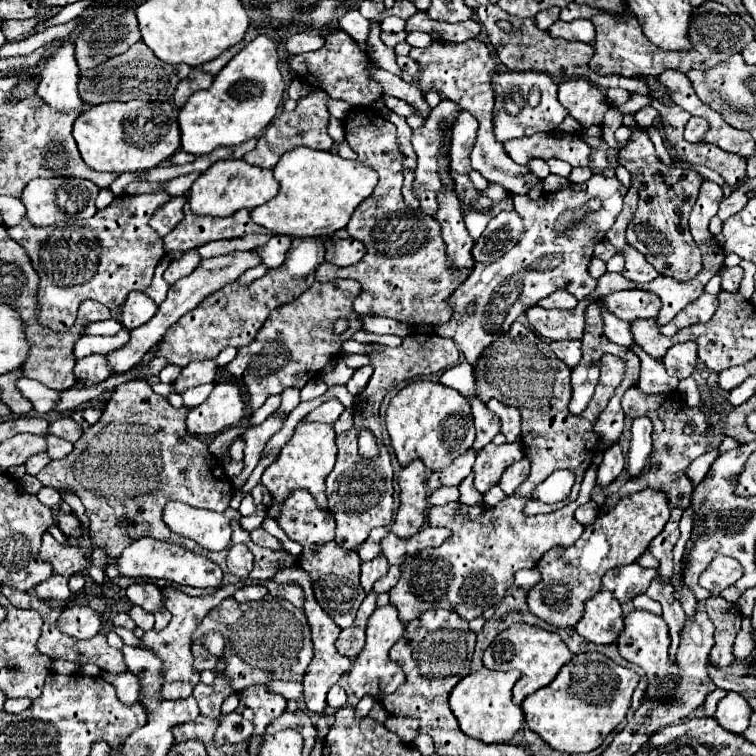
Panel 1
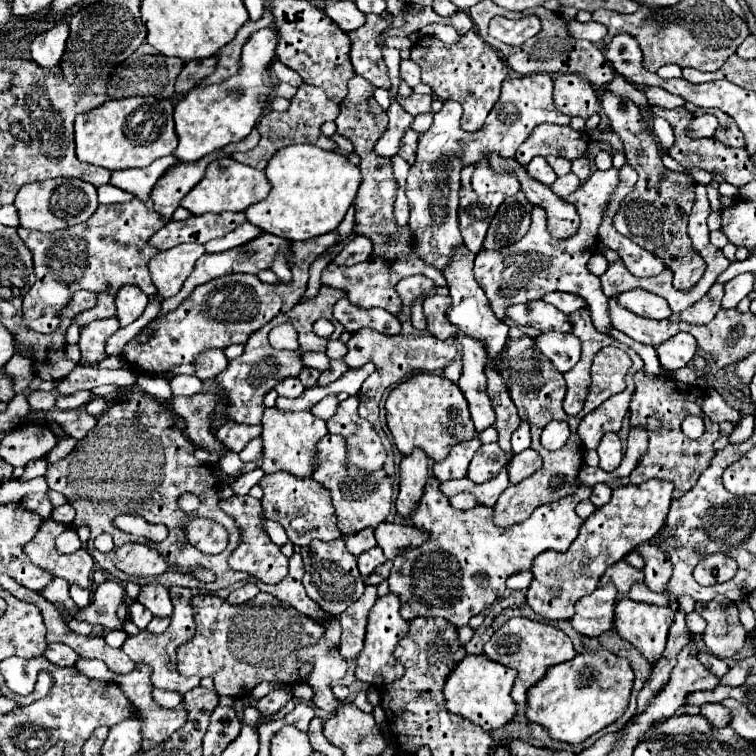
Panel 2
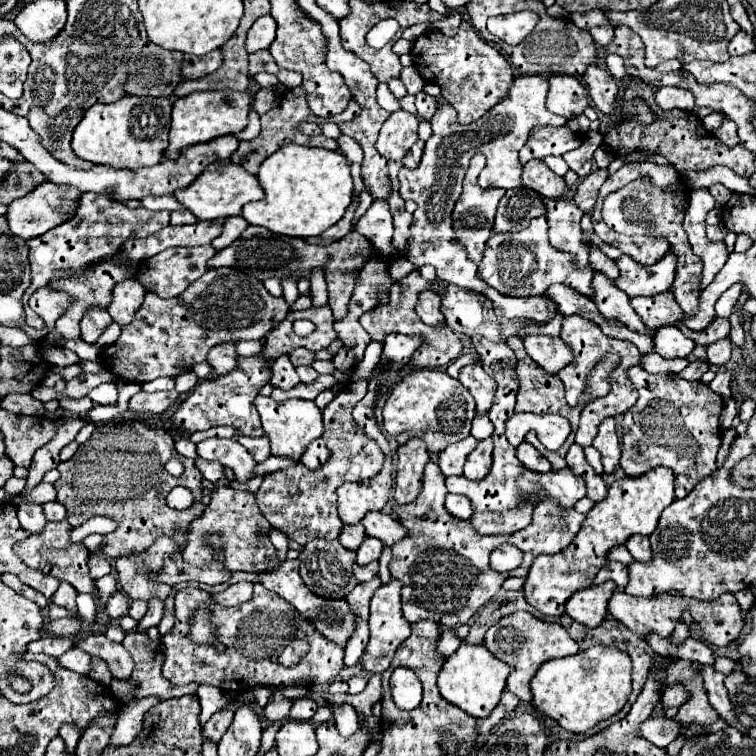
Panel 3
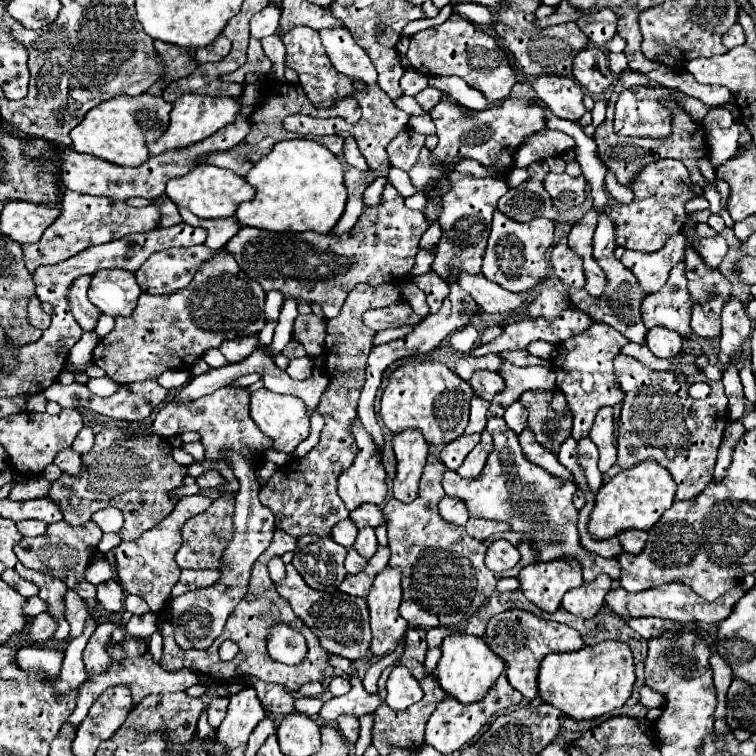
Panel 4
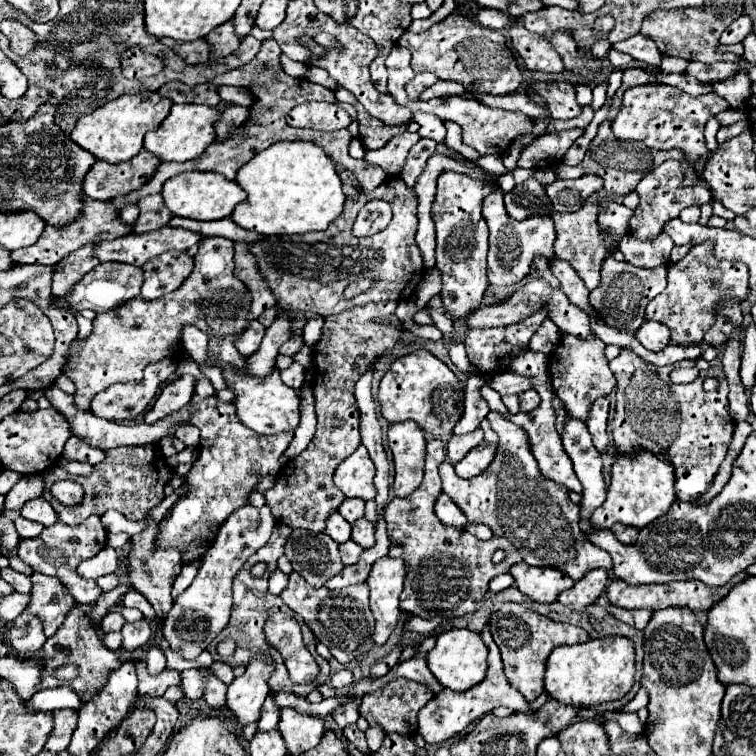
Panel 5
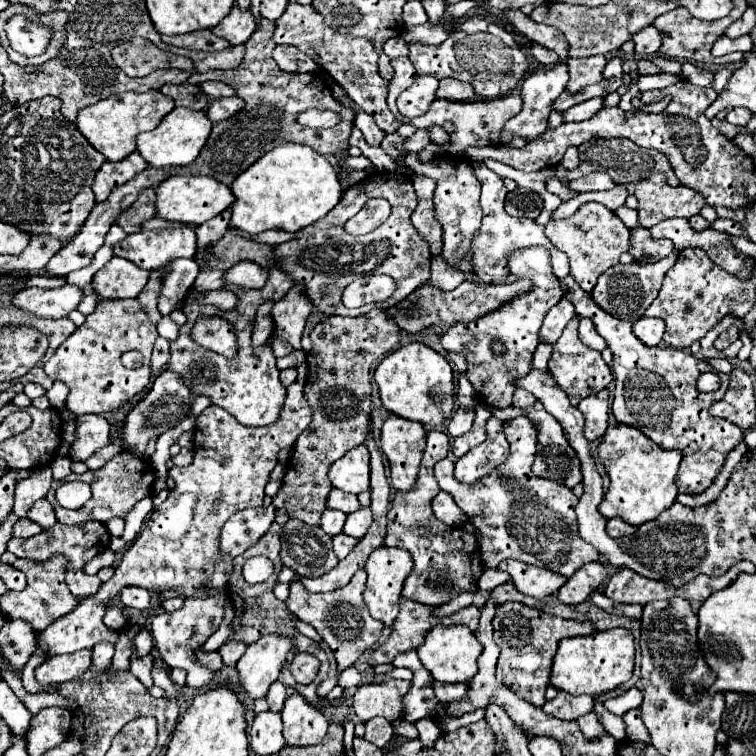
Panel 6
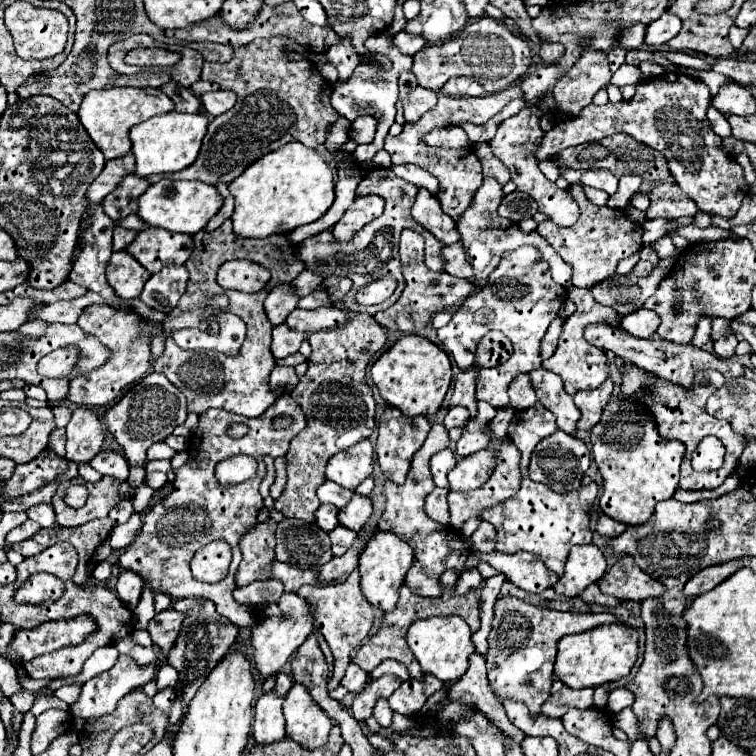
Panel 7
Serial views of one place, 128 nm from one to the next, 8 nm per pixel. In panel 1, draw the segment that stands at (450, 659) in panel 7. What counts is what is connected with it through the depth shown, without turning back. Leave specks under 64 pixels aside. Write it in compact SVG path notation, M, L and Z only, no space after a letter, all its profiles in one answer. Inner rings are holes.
M482 668L478 672L468 674L464 680L460 680L452 694L450 694L450 708L458 720L460 730L476 740L484 740L484 744L506 744L514 738L514 734L524 724L522 708L512 704L512 686L520 678L520 672L508 670L508 672L492 672L488 668Z

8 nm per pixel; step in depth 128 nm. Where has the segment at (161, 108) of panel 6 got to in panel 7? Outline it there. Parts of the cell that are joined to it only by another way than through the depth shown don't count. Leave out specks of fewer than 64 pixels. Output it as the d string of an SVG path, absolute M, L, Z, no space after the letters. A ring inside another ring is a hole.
M110 88L110 90L94 90L90 92L78 110L78 118L94 144L100 148L100 152L112 160L126 156L130 152L130 138L128 132L134 124L140 124L152 116L172 112L174 104L172 100L160 90L160 88Z

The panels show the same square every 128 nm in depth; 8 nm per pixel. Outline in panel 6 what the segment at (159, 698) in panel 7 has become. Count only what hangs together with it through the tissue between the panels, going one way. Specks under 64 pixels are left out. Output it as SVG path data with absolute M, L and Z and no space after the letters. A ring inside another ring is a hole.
M154 664L154 668L152 668L152 680L154 680L156 686L160 686L160 688L166 690L166 694L164 694L166 698L174 698L176 696L176 686L174 686L174 682L170 680L168 672L162 666Z

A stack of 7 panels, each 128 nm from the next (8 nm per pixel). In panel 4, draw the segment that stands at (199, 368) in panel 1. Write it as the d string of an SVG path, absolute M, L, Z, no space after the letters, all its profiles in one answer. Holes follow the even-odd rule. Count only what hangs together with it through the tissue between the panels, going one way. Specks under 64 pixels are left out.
M244 336L244 338L236 338L228 344L220 344L220 352L224 354L224 358L228 360L228 364L240 362L246 356L250 356L258 346L258 336Z

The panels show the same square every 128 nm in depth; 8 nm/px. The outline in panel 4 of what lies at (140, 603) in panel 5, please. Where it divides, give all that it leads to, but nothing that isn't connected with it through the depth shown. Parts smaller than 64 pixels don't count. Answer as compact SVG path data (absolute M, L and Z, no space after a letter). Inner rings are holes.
M126 596L124 608L126 608L128 612L132 612L132 614L146 614L146 612L150 610L148 604L146 604L140 596Z

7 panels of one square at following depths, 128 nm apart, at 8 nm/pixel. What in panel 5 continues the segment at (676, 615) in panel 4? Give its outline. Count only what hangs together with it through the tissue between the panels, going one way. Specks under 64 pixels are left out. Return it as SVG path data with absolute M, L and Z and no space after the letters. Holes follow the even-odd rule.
M740 572L724 588L704 588L704 584L696 584L696 580L690 580L690 582L688 580L686 582L672 582L672 584L652 584L652 586L630 586L630 584L624 584L622 580L614 580L614 582L610 582L610 586L606 590L606 596L608 596L608 600L610 600L612 606L626 608L626 610L638 610L638 608L646 608L646 610L690 608L692 612L708 612L736 584L744 582L744 578L748 578L748 574L746 572Z

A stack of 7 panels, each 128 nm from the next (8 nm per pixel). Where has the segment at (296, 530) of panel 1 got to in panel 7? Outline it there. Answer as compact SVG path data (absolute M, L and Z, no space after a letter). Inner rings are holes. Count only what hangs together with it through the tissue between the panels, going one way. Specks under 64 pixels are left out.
M356 314L346 322L346 326L318 330L308 336L312 348L308 372L290 392L302 406L308 426L290 442L290 450L286 454L288 482L282 496L274 502L274 508L286 518L314 522L314 514L320 506L316 488L326 480L324 468L328 460L374 432L374 398L372 388L366 382L366 368L384 352L386 340L388 336L384 328L370 314Z

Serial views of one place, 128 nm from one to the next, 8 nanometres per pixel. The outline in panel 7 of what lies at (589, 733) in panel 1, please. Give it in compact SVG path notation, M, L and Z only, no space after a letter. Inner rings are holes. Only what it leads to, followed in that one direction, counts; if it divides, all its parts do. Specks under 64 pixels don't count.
M606 624L592 632L570 634L558 642L554 674L570 688L596 688L630 674L638 656L638 634L626 624Z

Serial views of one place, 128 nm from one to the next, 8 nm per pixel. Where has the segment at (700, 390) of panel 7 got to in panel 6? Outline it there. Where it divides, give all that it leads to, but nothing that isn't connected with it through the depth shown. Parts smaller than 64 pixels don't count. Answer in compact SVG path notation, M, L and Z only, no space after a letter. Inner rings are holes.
M572 276L560 280L560 288L564 298L570 300L576 308L576 314L586 316L594 322L596 332L606 340L608 348L614 354L612 372L614 372L614 402L612 414L618 424L628 424L646 434L652 442L666 450L680 450L682 462L680 472L676 476L678 492L684 494L700 494L714 482L720 472L728 452L742 440L744 432L736 428L736 424L710 416L710 406L718 402L726 388L728 376L722 374L722 386L716 392L702 394L696 388L696 380L702 372L716 372L706 360L698 360L692 354L676 348L648 348L644 346L632 332L632 324L624 320L616 320L596 308L596 302L584 292Z

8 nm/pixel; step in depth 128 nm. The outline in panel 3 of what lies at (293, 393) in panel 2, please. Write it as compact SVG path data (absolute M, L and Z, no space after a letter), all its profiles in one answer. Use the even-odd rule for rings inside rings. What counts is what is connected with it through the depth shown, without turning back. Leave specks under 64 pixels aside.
M280 358L276 364L274 364L274 376L270 380L270 384L274 388L294 388L294 384L300 384L300 378L292 366L292 362L288 358Z

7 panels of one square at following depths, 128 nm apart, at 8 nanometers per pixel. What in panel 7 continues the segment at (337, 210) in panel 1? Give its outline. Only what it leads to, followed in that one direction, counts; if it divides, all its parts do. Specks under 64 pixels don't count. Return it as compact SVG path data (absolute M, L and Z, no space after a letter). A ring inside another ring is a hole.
M290 142L278 150L262 156L260 160L256 160L256 164L250 164L246 168L246 172L242 172L228 188L230 188L232 196L236 198L236 208L232 214L234 232L244 238L264 238L264 236L272 236L276 232L286 234L298 226L318 220L320 216L326 214L326 210L334 202L334 176L332 176L330 166L316 150L312 150L300 142Z

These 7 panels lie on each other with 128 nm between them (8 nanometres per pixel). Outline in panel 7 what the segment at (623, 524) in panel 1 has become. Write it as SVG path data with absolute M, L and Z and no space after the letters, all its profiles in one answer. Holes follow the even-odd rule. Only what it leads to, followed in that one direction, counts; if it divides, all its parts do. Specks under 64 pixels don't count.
M612 396L600 422L590 430L590 434L594 460L604 478L604 494L600 498L602 514L628 526L644 524L654 514L658 502L674 496L680 462L684 458L684 444L678 440L660 440L652 416L648 416L648 412L638 404L634 406L620 396ZM471 552L466 560L466 568L477 567L480 560L488 562L492 568L502 572L512 584L516 584L518 588L530 594L540 594L546 588L552 588L560 578L558 574L548 570L536 554L530 552L518 552L516 556L500 552L490 552L490 554Z

